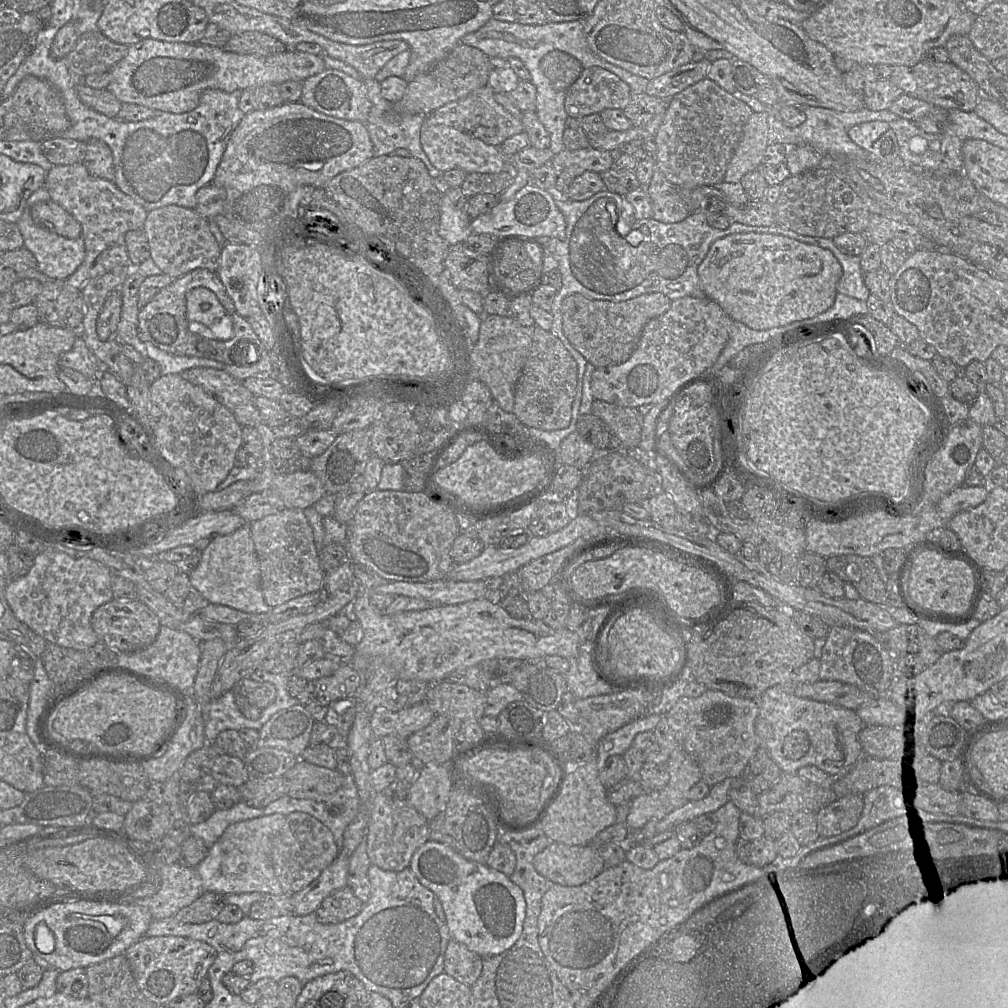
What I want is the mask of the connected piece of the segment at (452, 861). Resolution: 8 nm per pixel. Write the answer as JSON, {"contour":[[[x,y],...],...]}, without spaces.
{"contour":[[[427,841],[414,853],[411,870],[420,883],[441,901],[451,938],[483,957],[499,955],[511,948],[521,935],[526,915],[523,891],[510,877],[465,859],[451,847]]]}

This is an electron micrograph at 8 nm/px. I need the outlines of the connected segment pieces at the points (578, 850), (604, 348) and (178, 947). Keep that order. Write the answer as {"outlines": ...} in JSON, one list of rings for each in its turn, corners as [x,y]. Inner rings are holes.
{"outlines":[[[[553,842],[533,859],[535,870],[554,884],[580,886],[605,868],[598,848],[592,844],[566,845]]],[[[580,294],[566,297],[561,305],[562,328],[572,346],[596,367],[625,362],[634,352],[644,325],[666,313],[672,301],[664,294],[644,294],[624,302],[588,299]]],[[[180,936],[143,937],[125,951],[131,971],[142,994],[155,1005],[197,993],[217,957],[209,944]]]]}

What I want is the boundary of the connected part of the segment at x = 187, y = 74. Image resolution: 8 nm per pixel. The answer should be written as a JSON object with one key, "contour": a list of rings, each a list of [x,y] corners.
{"contour":[[[143,39],[130,45],[127,55],[109,70],[111,80],[106,89],[122,104],[137,104],[157,112],[180,114],[195,109],[206,89],[232,93],[265,84],[280,85],[289,80],[303,82],[325,69],[321,55],[296,49],[261,57],[198,43]]]}

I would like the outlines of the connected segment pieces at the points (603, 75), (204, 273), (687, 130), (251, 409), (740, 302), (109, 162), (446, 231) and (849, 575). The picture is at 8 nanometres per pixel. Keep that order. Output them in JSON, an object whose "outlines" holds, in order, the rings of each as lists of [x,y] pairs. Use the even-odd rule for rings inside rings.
{"outlines":[[[[601,68],[584,69],[566,91],[564,108],[569,117],[580,119],[600,114],[605,109],[621,109],[629,104],[633,93],[627,83]]],[[[202,268],[188,272],[177,279],[172,279],[172,282],[169,285],[162,288],[150,302],[142,307],[138,314],[137,332],[141,341],[150,342],[157,348],[169,354],[209,358],[224,364],[234,364],[235,358],[238,361],[249,360],[248,358],[252,357],[252,354],[249,354],[248,352],[249,349],[251,349],[250,344],[254,343],[256,349],[261,345],[261,341],[248,323],[247,318],[244,318],[237,313],[234,303],[227,294],[217,273]],[[198,287],[204,287],[212,291],[225,309],[226,314],[231,317],[233,323],[233,335],[230,339],[224,341],[208,339],[193,333],[189,329],[186,295],[190,290]]],[[[708,78],[686,88],[669,100],[663,122],[654,138],[656,167],[679,189],[695,189],[722,183],[728,164],[742,138],[743,128],[752,114],[753,110],[746,103]]],[[[208,367],[190,368],[180,373],[191,384],[202,387],[231,411],[239,425],[254,427],[262,423],[254,405],[254,395],[226,371]]],[[[739,233],[715,241],[698,267],[705,296],[717,302],[733,320],[753,330],[767,330],[813,318],[832,307],[842,267],[833,253],[777,234]]],[[[90,139],[86,142],[82,164],[92,176],[114,182],[112,151],[103,141]]],[[[446,196],[440,198],[440,221],[438,234],[449,245],[463,243],[472,234],[471,218],[466,209],[456,209]]],[[[852,554],[831,556],[826,558],[826,568],[853,585],[860,598],[887,606],[886,583],[871,557]]]]}

